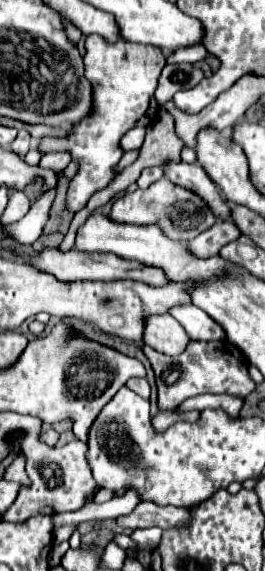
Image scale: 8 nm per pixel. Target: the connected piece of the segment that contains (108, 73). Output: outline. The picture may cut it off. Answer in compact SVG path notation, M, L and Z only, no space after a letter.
M88 35L86 39L86 79L94 83L94 111L88 119L78 123L72 133L64 139L42 139L40 151L70 151L72 159L80 163L78 175L70 181L68 189L68 209L80 211L88 199L98 191L104 189L114 177L114 165L122 157L120 139L122 135L144 121L146 117L158 113L158 103L154 99L154 91L158 85L158 77L162 67L166 65L166 57L162 49L154 45L136 45L126 41L108 43L102 35Z

